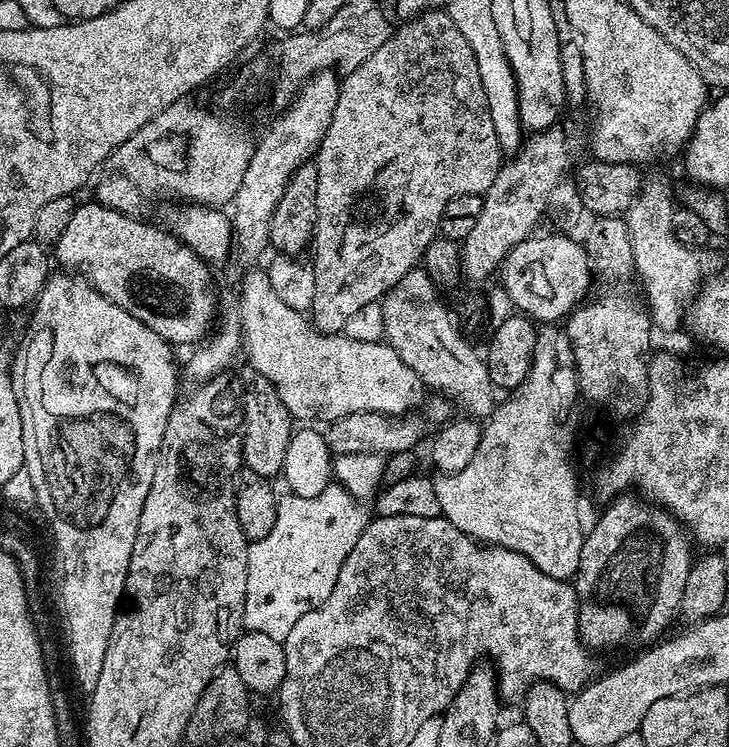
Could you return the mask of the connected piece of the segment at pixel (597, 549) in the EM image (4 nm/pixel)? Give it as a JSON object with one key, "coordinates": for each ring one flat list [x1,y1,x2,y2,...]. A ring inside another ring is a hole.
{"coordinates":[[621,494,615,499,611,501,612,504,609,506,608,509,605,510,604,513,601,514,600,517,596,520,596,525,593,528,589,527,587,529,586,535,584,537,584,541,582,542,582,554,580,555,580,565,578,566,578,570,576,571,574,577,574,587,576,589,576,599,580,601,580,613,578,614,578,630,580,631,580,640,583,642,585,649,593,650,592,648,636,648,632,650,640,650,643,649,645,646,651,646,657,641,661,639,665,635,663,633,667,630,668,627,672,624,672,619,677,619,678,613,680,611,680,603,682,602,682,590,686,590,686,578,690,574,690,570,692,569,694,563,694,555,692,556,692,548,694,549,693,541,690,539,685,527,683,524,680,523,676,517,672,516,665,510,665,508,660,507,658,504,651,503,639,495,636,494]]}

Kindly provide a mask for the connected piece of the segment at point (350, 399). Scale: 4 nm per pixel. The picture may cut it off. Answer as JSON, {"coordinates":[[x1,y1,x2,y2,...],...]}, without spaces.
{"coordinates":[[248,270,244,276,244,281,238,287,238,295,240,297,240,331,242,333,242,348,246,353,248,351,248,360,252,363,254,372,259,376,264,376,278,390,278,398,282,398,282,406,286,406,286,410,291,414,293,421,296,422,316,422,312,420,324,420,323,422,331,422,333,420,341,420,350,414,358,414,359,412,377,412,378,414,386,414,387,416,402,416,413,411,412,408,420,400,420,392,422,393,422,385,420,379,414,374,414,370,410,370,410,366,406,366,406,362,402,362,402,358,398,358,398,354,393,350,392,345,381,341,354,341,350,337,335,332,319,332,311,319,305,313,298,310,290,310,290,306,286,306,286,302,282,302,282,298,278,298,278,294,274,294,274,286,270,286,270,278,267,271,252,272,256,270]]}

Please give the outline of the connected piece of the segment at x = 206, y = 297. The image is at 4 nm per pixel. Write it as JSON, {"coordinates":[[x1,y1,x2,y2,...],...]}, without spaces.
{"coordinates":[[77,203,74,218,70,218,62,238,55,242,55,259,57,256,64,263,65,269,79,270,103,296,110,298,110,302,134,314,138,322,150,326,154,334,158,334,169,344,195,346,201,343,213,331,214,321,218,316,218,291,216,292,216,284,212,281,212,272,208,269,211,267,193,248,186,247,179,236,171,231,163,232,162,229,140,220,144,218,119,212,105,204,91,203]]}

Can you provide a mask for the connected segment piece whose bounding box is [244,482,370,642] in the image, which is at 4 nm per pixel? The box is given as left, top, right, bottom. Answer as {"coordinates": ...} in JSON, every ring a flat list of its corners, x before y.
{"coordinates":[[333,482,314,498,284,494,277,499,277,520,270,534,248,546,244,628,283,642,302,614,310,614,334,590,342,562,354,550,354,542,370,519,365,505]]}

